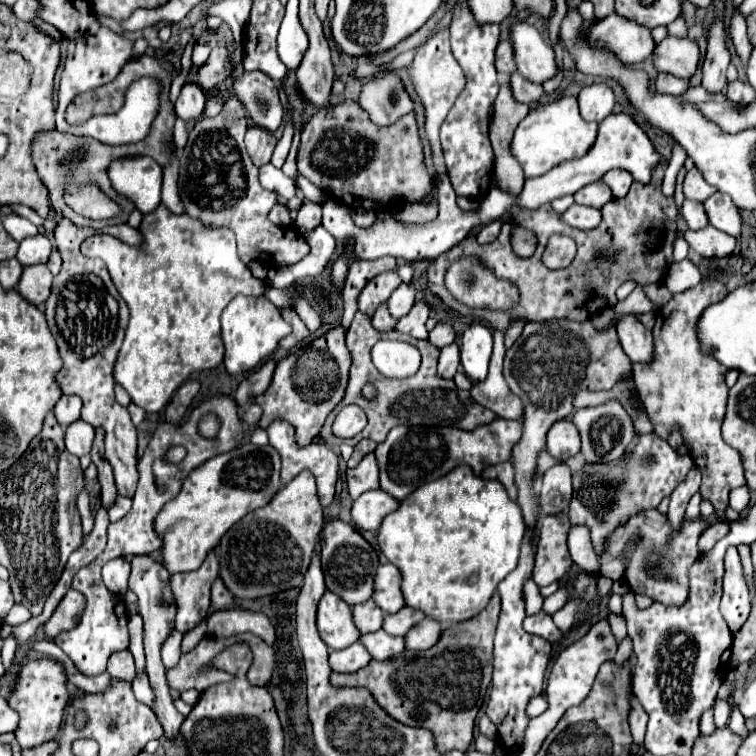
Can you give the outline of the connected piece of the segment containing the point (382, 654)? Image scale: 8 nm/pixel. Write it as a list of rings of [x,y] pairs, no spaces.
[[[384,629],[376,631],[376,633],[368,633],[362,635],[360,641],[364,643],[364,647],[370,651],[372,659],[390,659],[394,655],[400,655],[406,649],[406,641],[404,637],[392,637],[388,635]]]

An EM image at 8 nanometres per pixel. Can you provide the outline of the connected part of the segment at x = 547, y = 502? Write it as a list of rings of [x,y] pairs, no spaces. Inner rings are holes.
[[[556,463],[544,471],[538,499],[542,515],[562,513],[568,507],[572,499],[572,471],[566,463]]]

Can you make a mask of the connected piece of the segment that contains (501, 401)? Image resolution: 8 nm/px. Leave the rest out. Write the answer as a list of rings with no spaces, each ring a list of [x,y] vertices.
[[[494,331],[494,353],[490,361],[490,373],[484,381],[472,385],[470,395],[476,403],[494,411],[502,419],[522,419],[522,401],[510,391],[502,377],[504,353],[504,335]]]

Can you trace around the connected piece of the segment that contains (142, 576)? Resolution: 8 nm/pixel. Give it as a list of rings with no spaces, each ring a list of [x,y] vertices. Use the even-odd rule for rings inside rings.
[[[134,555],[132,557],[132,575],[130,575],[130,589],[138,597],[138,613],[144,619],[144,651],[146,651],[146,673],[148,681],[154,691],[154,713],[158,715],[164,735],[168,739],[178,735],[178,729],[184,721],[184,717],[174,709],[172,697],[170,697],[170,685],[166,683],[166,669],[160,661],[160,647],[168,639],[168,635],[174,631],[174,619],[176,619],[176,605],[174,605],[174,593],[170,591],[170,571],[154,561],[150,555]]]

